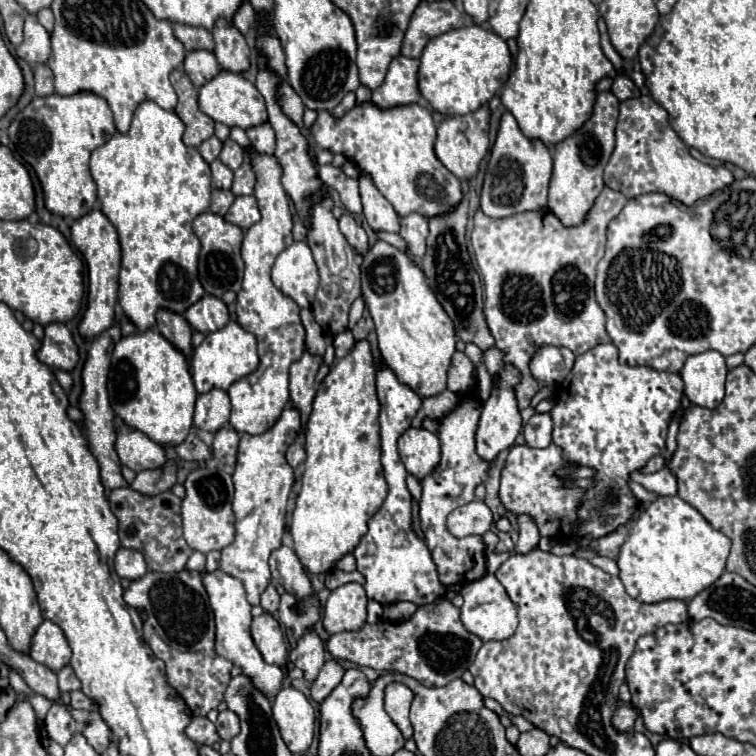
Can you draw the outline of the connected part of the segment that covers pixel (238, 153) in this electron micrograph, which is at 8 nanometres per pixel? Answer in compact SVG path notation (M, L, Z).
M226 140L224 142L224 148L222 148L222 152L220 152L220 156L218 156L230 170L236 170L240 164L242 164L242 160L244 160L244 148L240 148L234 140Z

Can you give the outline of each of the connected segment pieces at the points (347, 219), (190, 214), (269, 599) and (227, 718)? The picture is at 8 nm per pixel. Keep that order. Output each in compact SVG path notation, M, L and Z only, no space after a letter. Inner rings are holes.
M344 214L340 220L340 230L342 230L342 234L346 236L346 240L356 248L356 250L360 250L362 254L368 250L368 238L366 238L366 232L364 232L364 228L362 226L358 226L356 222L354 222L354 218L352 218L352 214Z
M146 100L136 108L130 130L126 134L116 132L90 156L90 172L98 186L102 212L116 226L120 236L120 306L140 332L154 328L154 314L158 308L168 308L182 314L188 306L204 296L204 288L198 282L200 240L192 232L192 220L209 209L210 166L196 148L190 148L182 142L182 134L184 122L174 110L164 110L154 100Z
M270 584L270 586L264 590L264 594L262 594L262 602L260 602L260 606L262 606L266 612L274 614L274 612L278 610L278 604L280 604L280 596L278 596L276 588Z
M230 710L220 712L218 720L216 720L216 730L220 734L222 740L232 740L238 732L240 732L240 724L238 724L238 716Z

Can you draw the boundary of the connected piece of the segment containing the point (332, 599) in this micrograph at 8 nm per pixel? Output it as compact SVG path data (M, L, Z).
M344 584L330 592L324 606L324 630L338 634L342 630L360 630L366 622L366 592L360 584Z

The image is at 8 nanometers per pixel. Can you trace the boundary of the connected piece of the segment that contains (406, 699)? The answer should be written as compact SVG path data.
M392 682L384 690L384 700L386 700L388 714L392 716L394 724L400 728L402 736L406 740L412 738L412 726L410 726L408 712L410 712L410 702L414 700L414 692L408 686L402 686L402 682Z

